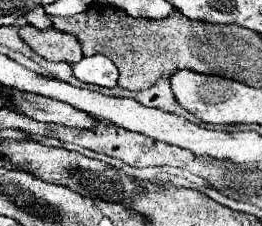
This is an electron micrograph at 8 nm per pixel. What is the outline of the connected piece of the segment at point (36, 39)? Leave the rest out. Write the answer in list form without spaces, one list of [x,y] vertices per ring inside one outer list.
[[[21,26],[19,36],[25,40],[25,44],[39,54],[41,58],[49,62],[67,62],[75,64],[83,58],[79,42],[71,34],[61,34],[55,28],[49,30],[37,30],[35,26]]]

